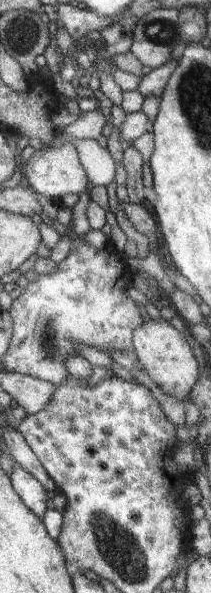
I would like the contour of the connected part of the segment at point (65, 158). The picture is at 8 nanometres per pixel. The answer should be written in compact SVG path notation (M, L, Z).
M67 143L56 148L43 148L35 150L29 160L22 165L22 175L25 184L35 193L58 199L62 195L79 195L89 190L90 183L85 171L80 165L74 147Z

